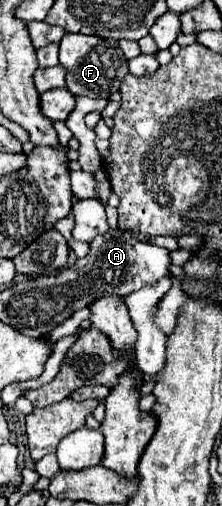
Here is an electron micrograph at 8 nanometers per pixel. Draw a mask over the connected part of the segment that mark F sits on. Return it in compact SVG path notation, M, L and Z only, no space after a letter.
M66 33L60 41L60 65L66 69L66 85L74 95L104 97L120 89L124 75L128 75L128 61L114 39L102 39L94 35Z

